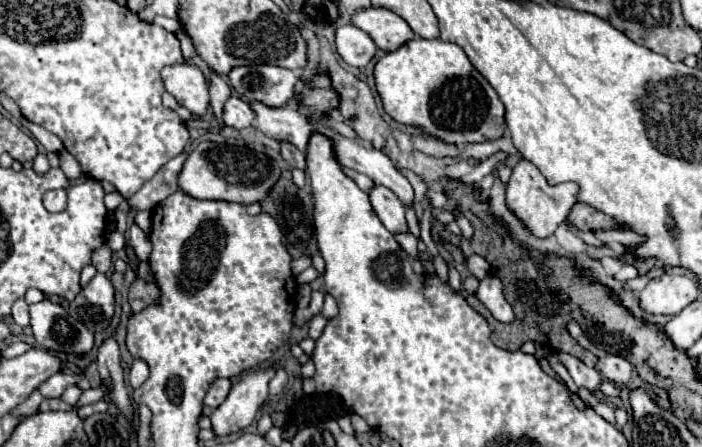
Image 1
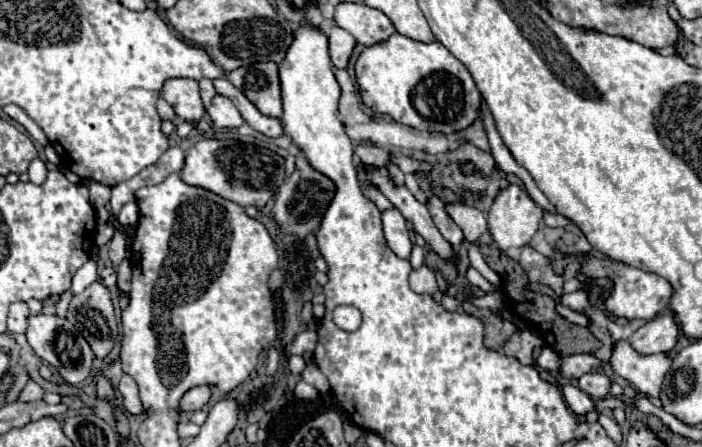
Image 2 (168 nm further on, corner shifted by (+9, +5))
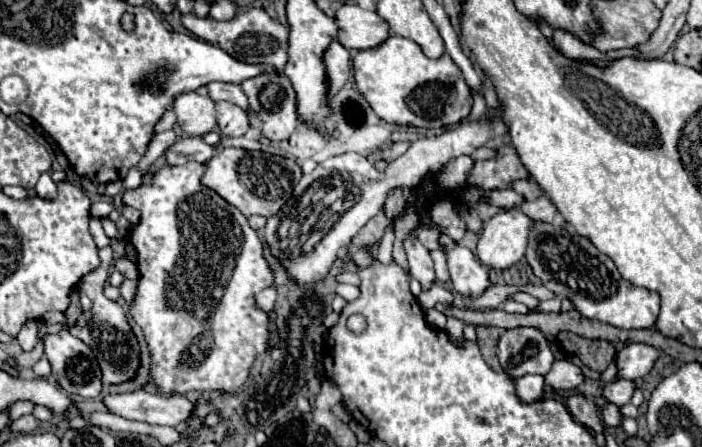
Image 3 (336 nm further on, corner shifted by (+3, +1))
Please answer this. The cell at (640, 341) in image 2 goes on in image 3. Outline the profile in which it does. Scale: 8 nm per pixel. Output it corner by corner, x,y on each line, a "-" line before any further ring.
628,343
618,351
618,377
622,379
638,379
644,377
662,351
658,347
646,345
646,343

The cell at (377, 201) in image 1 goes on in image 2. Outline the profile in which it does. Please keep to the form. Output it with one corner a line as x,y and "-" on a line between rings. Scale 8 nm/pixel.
388,209
382,213
382,225
384,225
384,237
388,241
388,247
400,257
400,259
410,259
412,253
412,241
408,237
406,221
400,215
398,209

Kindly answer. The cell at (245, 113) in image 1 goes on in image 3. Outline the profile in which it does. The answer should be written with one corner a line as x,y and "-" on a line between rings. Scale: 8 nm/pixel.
228,101
216,103
216,121
220,133
228,137
242,137
250,129
248,115
238,105

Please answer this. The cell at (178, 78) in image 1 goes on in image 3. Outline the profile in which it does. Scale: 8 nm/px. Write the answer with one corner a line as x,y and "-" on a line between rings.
196,91
178,95
172,109
178,117
178,125
188,135
204,135
216,127
214,101
198,95

